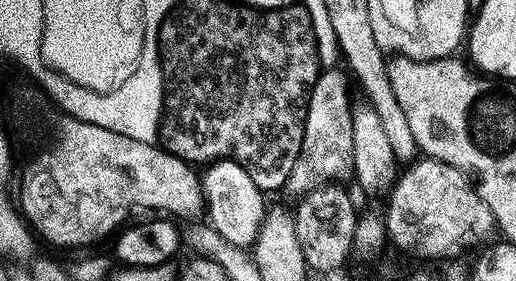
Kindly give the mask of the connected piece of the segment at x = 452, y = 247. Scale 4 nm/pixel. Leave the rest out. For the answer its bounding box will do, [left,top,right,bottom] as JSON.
[386,157,494,260]

